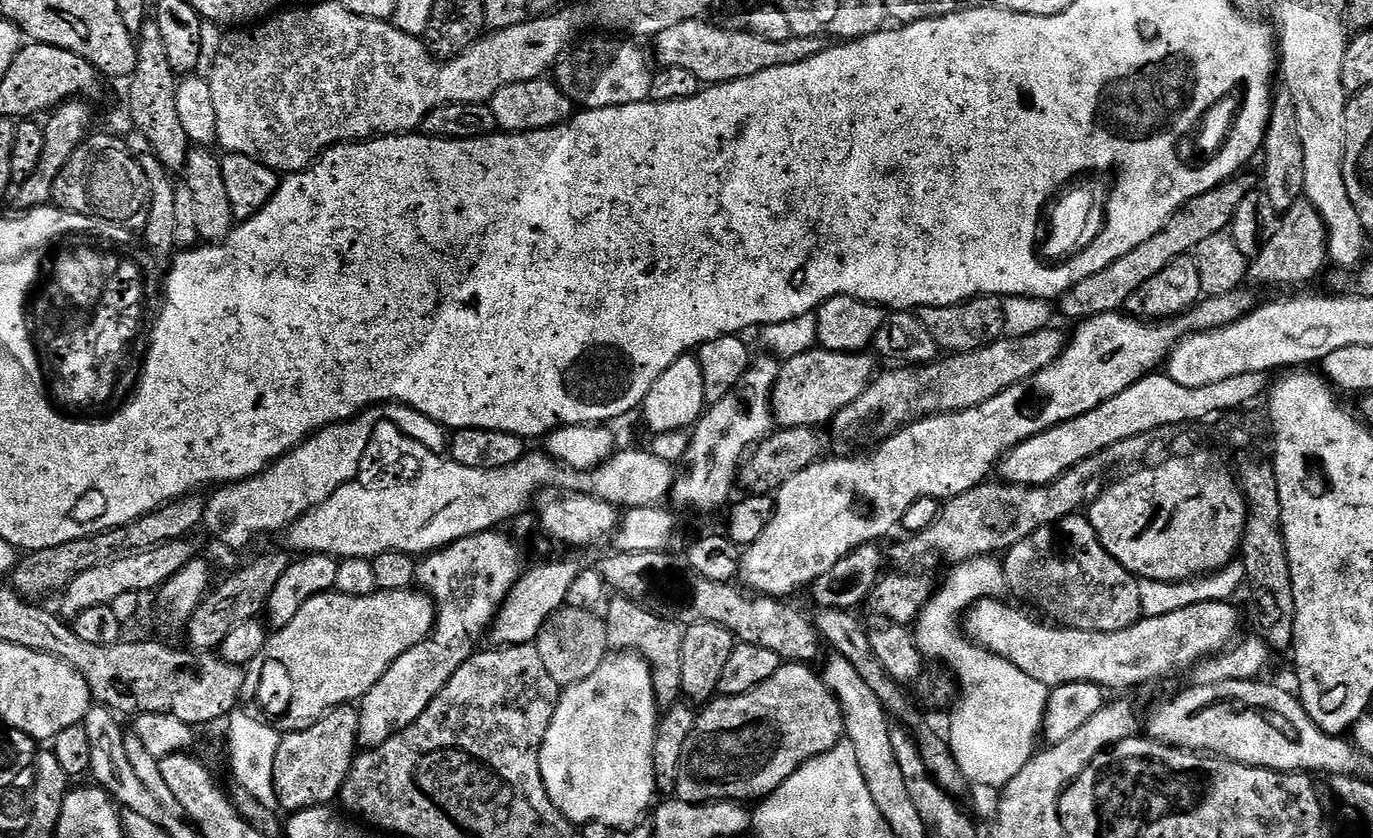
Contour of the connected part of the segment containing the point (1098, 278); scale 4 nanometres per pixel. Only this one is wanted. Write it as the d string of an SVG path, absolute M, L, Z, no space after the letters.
M1237 174L1230 180L1219 184L1214 190L1206 190L1206 194L1198 194L1198 198L1190 198L1177 210L1173 216L1154 234L1154 238L1146 238L1142 246L1134 246L1130 254L1122 254L1106 270L1098 270L1098 274L1090 274L1090 278L1082 278L1070 290L1066 290L1058 301L1058 312L1071 322L1088 320L1098 314L1110 314L1123 309L1126 298L1134 294L1134 290L1141 288L1154 274L1158 274L1174 258L1187 256L1195 253L1198 242L1203 242L1206 238L1211 238L1219 232L1229 231L1232 227L1232 215L1238 210L1238 205L1242 203L1242 198L1246 194L1257 191L1258 180L1252 176Z

